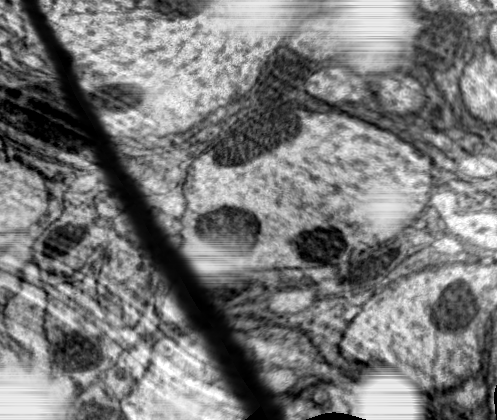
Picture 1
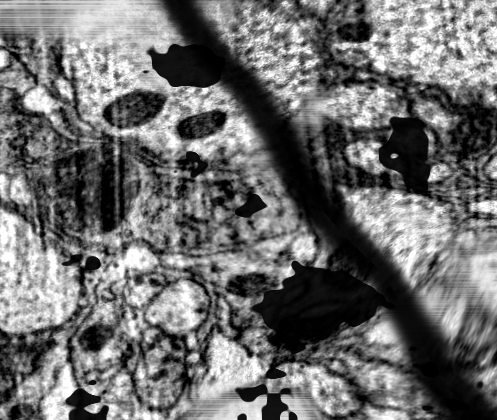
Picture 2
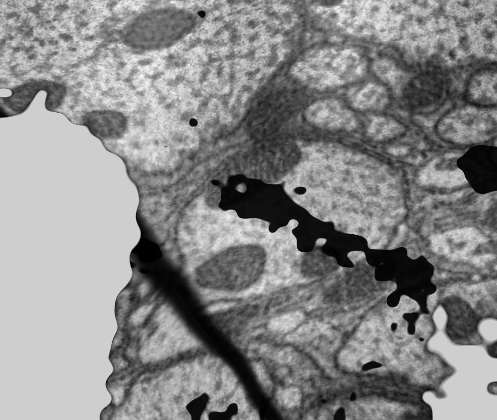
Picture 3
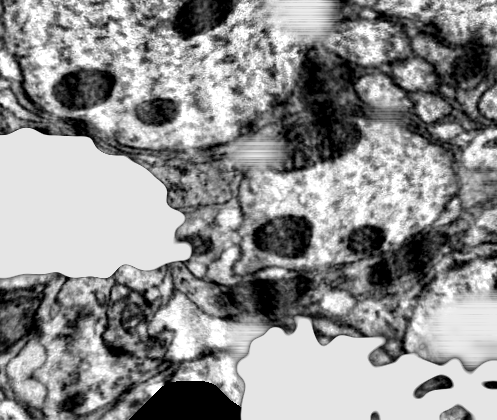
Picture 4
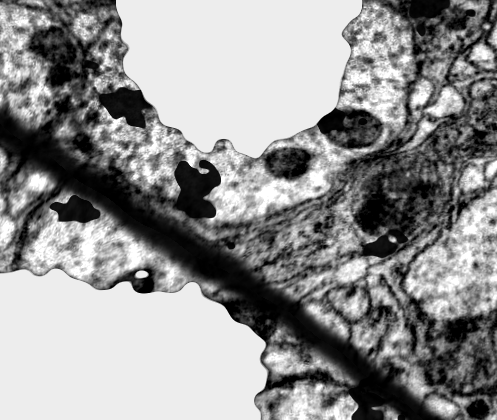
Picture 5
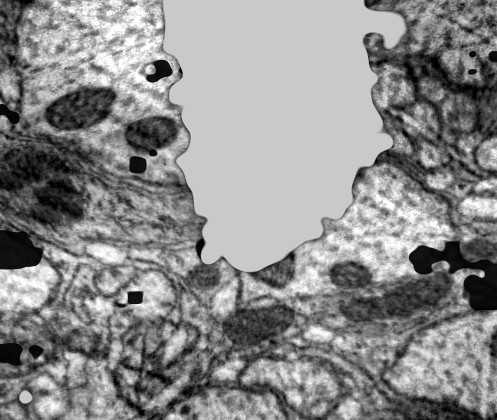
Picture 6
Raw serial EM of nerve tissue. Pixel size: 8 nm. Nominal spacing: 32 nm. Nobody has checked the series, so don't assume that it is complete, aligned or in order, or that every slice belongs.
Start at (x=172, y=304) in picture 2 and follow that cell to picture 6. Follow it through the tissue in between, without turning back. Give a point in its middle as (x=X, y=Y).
(x=149, y=299)

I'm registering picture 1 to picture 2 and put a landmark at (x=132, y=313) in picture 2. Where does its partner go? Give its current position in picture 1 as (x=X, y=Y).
(x=101, y=220)

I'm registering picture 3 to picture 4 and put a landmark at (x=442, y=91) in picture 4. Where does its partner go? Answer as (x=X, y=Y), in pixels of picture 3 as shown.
(x=397, y=113)

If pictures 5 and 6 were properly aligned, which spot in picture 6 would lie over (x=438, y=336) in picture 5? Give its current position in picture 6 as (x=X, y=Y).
(x=31, y=322)

